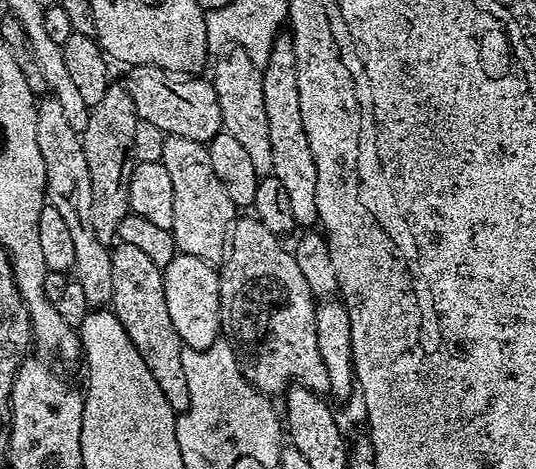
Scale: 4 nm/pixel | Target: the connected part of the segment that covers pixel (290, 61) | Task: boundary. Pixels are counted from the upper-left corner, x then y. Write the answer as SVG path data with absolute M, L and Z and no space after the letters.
M279 32L274 38L272 52L268 54L268 64L261 70L264 84L264 112L268 112L268 137L272 143L272 177L284 184L288 201L292 207L295 227L310 228L318 222L316 208L316 160L312 160L312 148L308 145L308 132L304 132L304 120L300 120L300 84L296 84L296 48L294 35Z

